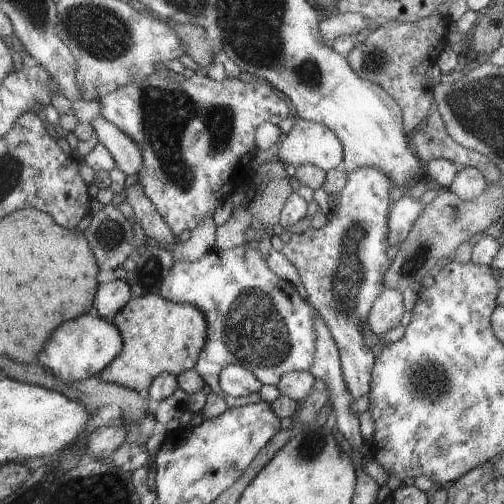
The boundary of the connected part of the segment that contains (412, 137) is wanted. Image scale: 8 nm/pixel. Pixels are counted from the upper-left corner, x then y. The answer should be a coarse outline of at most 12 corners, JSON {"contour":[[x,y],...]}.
{"contour":[[428,113],[406,144],[423,164],[445,159],[476,168],[485,184],[500,170],[487,156],[449,138],[440,114]]}

